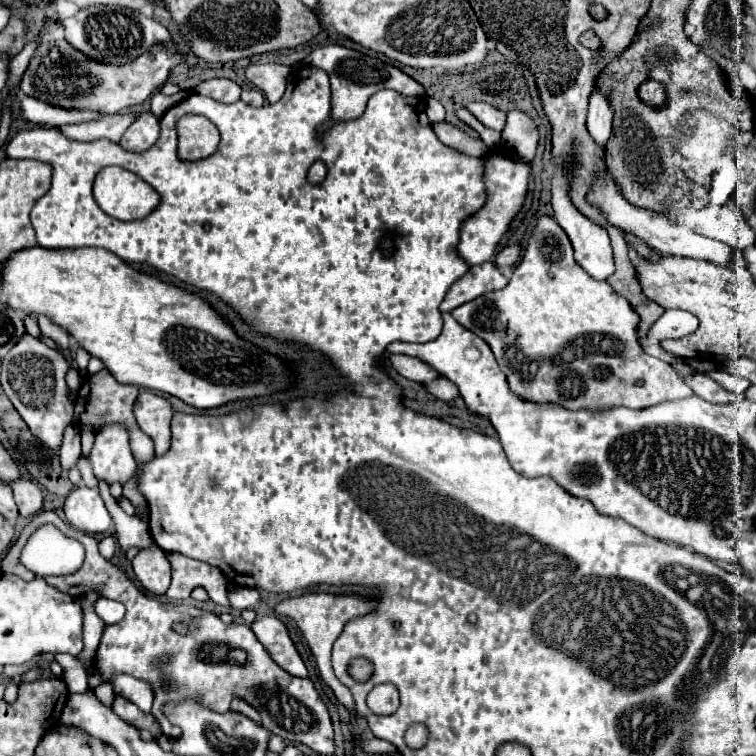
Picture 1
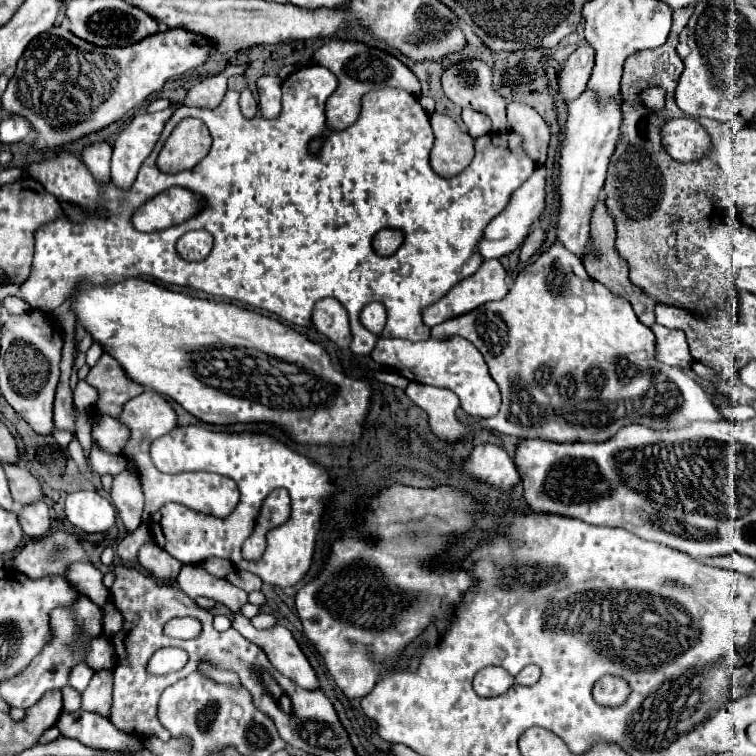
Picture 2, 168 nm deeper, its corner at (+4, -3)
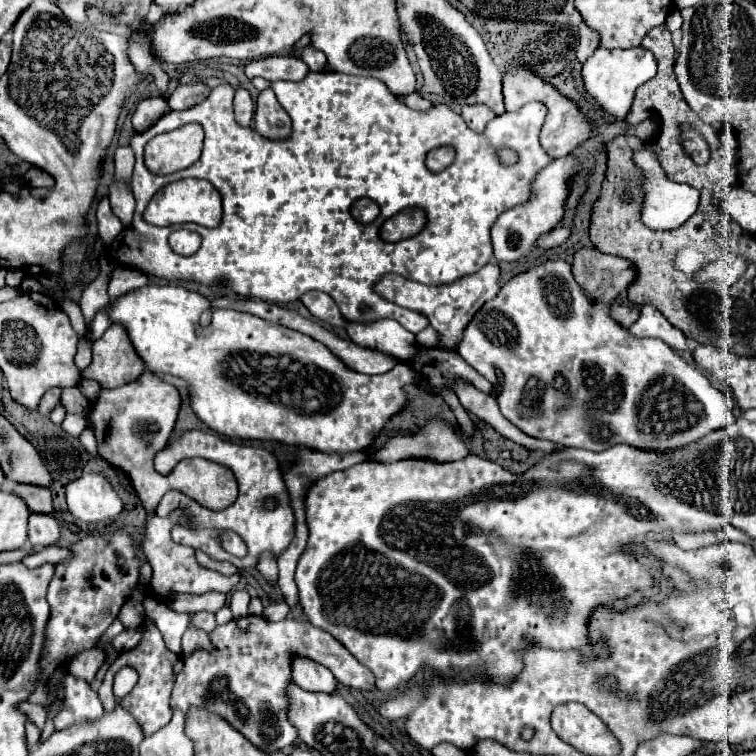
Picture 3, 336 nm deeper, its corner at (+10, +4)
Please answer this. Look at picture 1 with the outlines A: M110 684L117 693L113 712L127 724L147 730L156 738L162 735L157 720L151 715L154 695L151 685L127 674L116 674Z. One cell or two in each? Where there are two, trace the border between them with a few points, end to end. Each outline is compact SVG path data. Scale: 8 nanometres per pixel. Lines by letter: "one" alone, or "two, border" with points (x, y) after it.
A: two, border (117, 695), (128, 699), (145, 713), (149, 713)

